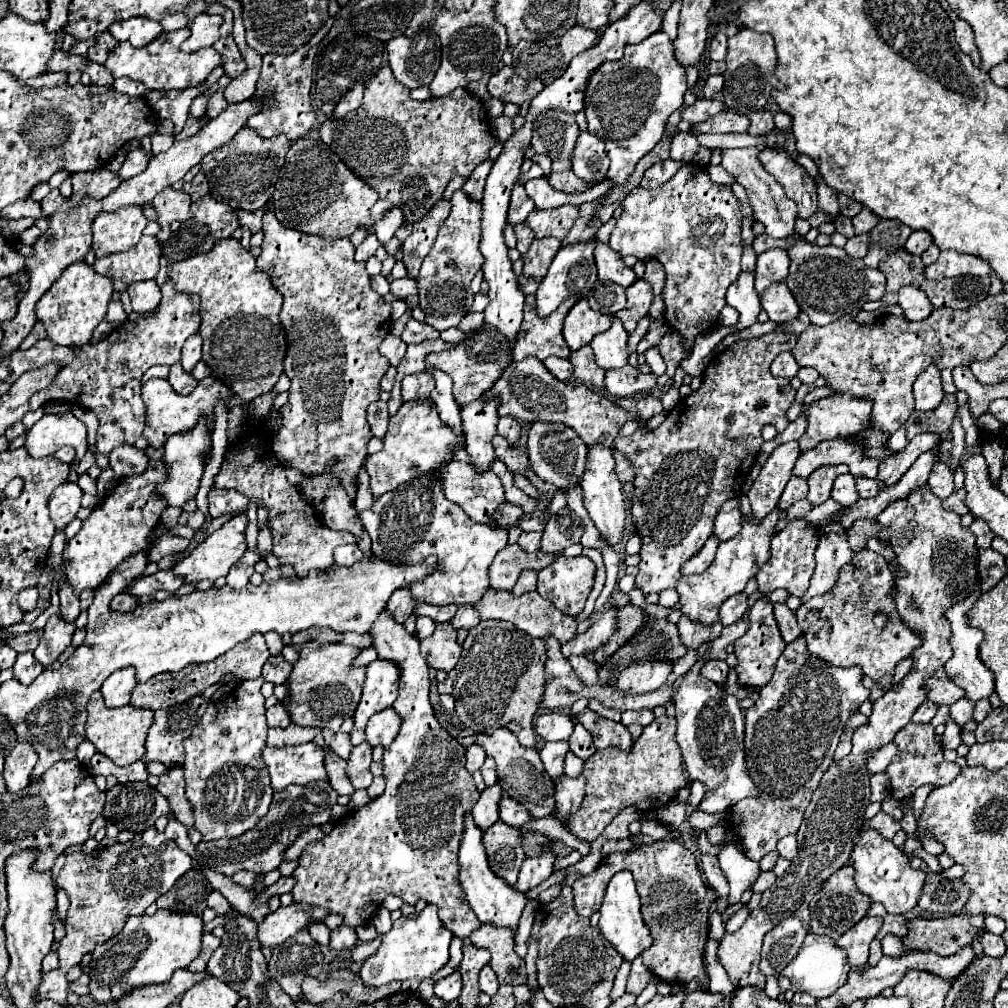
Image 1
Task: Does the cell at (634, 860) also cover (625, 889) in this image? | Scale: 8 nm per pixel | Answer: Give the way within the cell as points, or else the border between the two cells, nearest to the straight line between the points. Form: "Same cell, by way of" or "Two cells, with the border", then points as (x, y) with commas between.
Two cells, with the border (599, 911), (606, 894), (606, 887), (608, 887), (608, 883), (617, 872), (623, 870), (631, 872), (640, 896)

